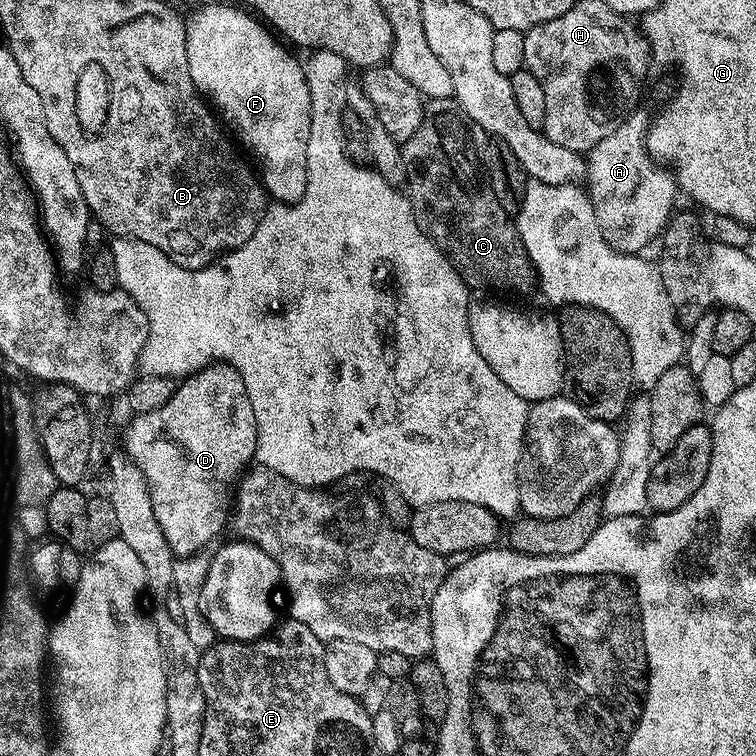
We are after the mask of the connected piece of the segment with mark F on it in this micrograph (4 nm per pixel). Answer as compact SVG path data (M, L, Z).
M204 4L192 17L189 15L184 26L186 66L190 66L190 78L196 91L210 101L219 119L240 135L239 143L244 143L260 159L258 172L265 193L273 201L293 204L302 198L308 181L306 146L310 138L310 90L304 77L304 64L296 61L275 40L277 37L263 19L245 8L236 4Z

